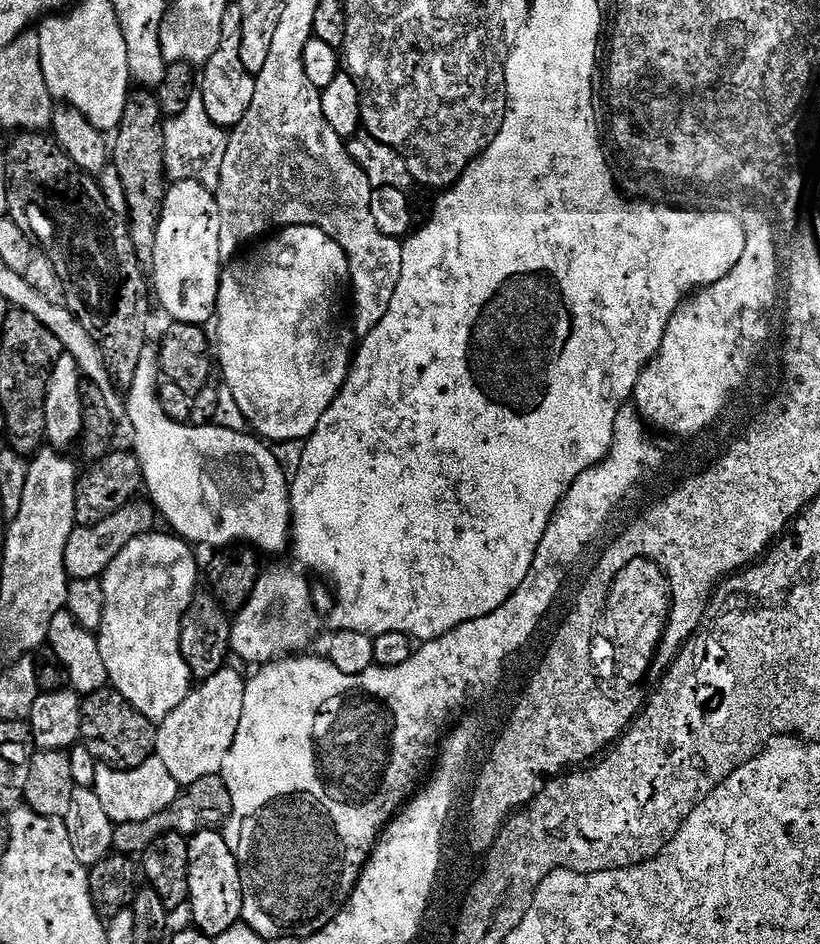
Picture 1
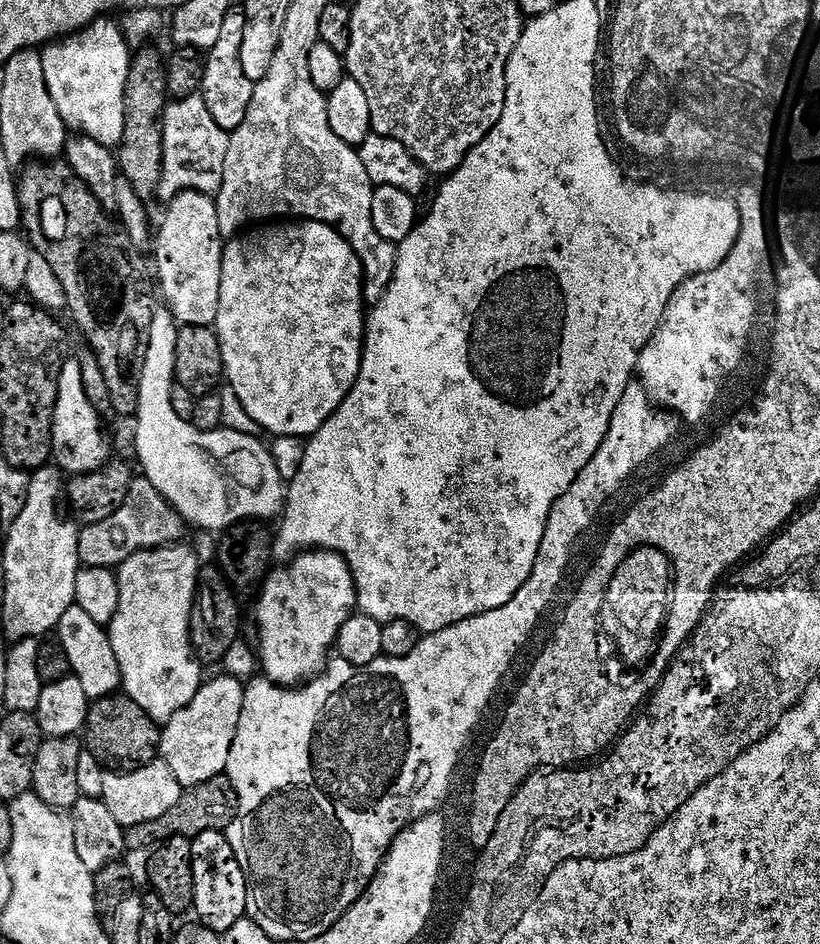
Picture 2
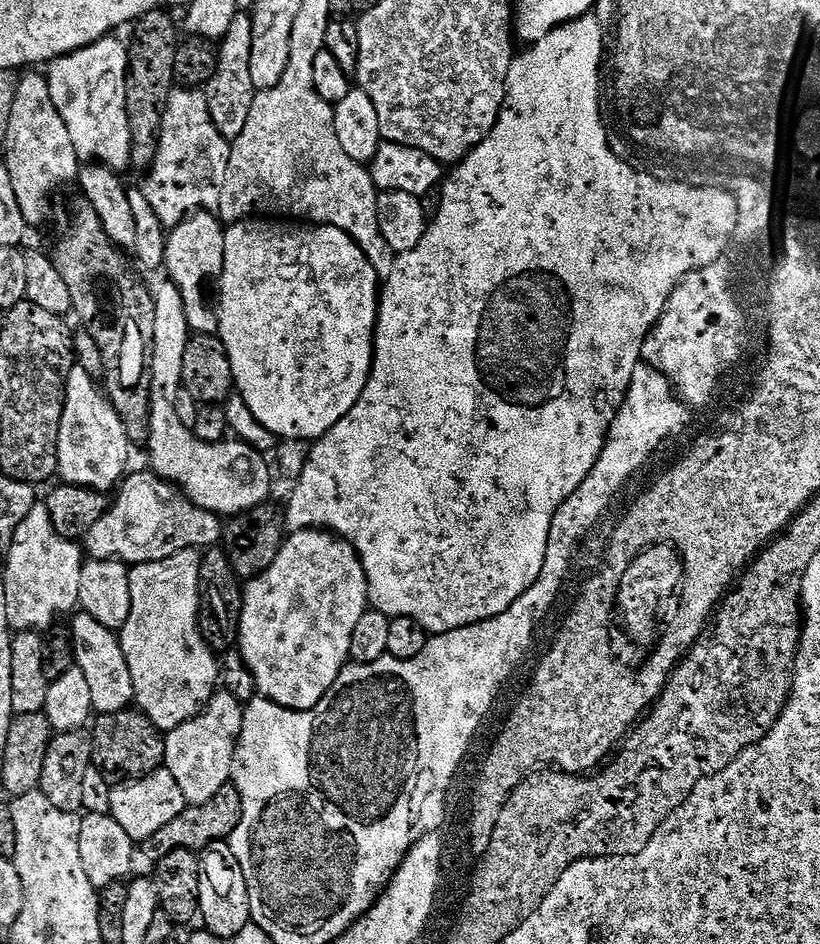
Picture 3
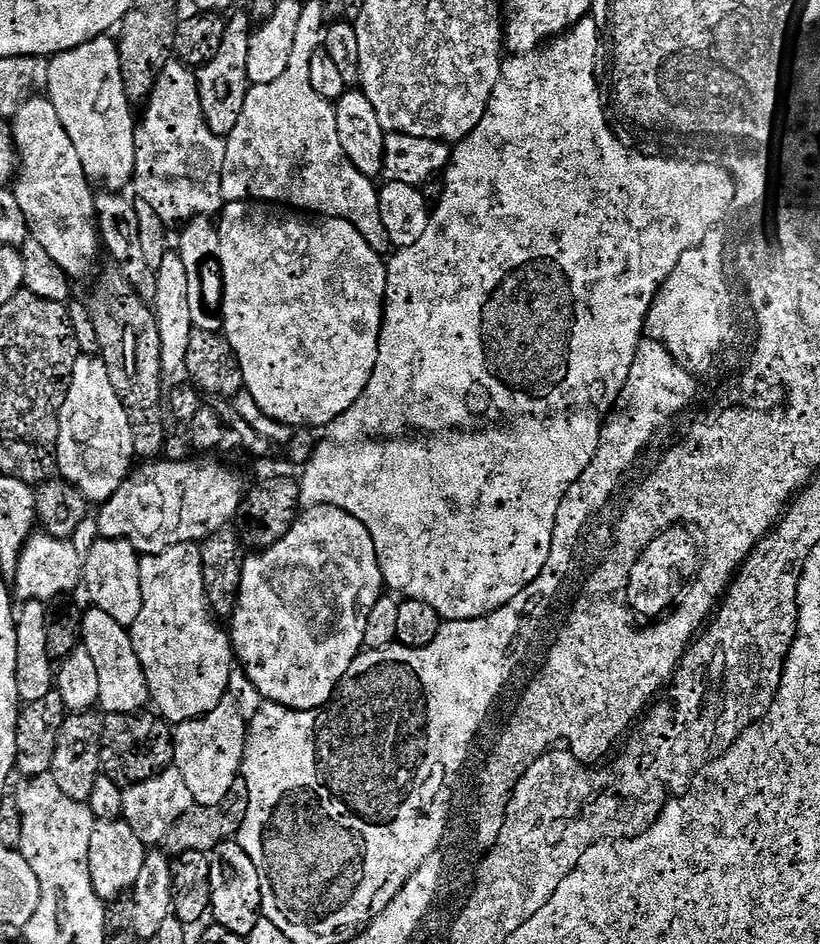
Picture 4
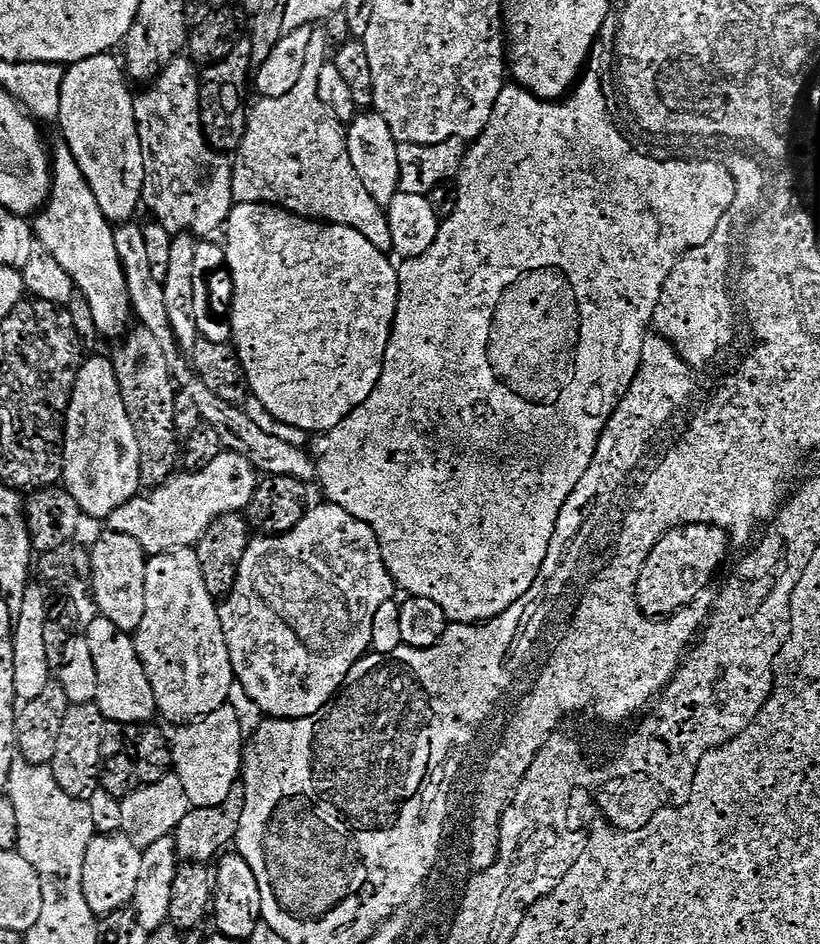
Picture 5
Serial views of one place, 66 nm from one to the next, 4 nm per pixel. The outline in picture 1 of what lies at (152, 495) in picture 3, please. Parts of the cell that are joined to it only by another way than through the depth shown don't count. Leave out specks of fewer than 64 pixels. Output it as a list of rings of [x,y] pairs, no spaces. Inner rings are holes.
[[[129,502],[102,522],[78,526],[72,531],[70,542],[66,542],[66,558],[64,559],[64,565],[72,580],[94,580],[103,577],[110,562],[118,558],[118,554],[127,544],[134,542],[134,538],[147,536],[157,527],[158,513],[155,507],[148,502],[136,503],[140,502]]]

